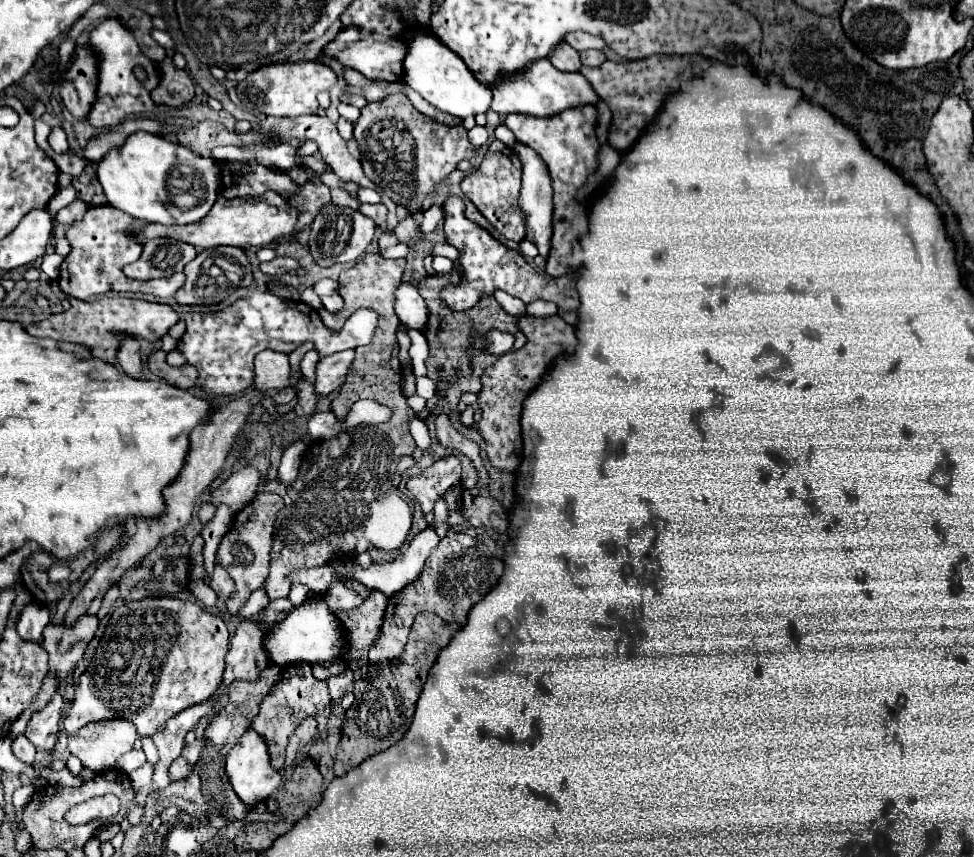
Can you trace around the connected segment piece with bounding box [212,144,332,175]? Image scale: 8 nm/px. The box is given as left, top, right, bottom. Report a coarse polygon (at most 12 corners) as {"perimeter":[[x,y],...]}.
{"perimeter":[[294,144],[214,148],[216,160],[258,162],[290,170],[330,166],[318,156],[298,156]]}

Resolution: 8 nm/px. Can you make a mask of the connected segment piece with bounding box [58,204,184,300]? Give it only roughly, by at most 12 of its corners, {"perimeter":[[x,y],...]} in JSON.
{"perimeter":[[90,206],[66,230],[64,294],[108,290],[170,298],[184,274],[144,282],[122,268],[140,258],[134,218]]}

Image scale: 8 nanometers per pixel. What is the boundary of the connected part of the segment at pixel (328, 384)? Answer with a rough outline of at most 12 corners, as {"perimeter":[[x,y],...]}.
{"perimeter":[[354,350],[322,358],[316,368],[314,392],[338,390],[348,374]]}

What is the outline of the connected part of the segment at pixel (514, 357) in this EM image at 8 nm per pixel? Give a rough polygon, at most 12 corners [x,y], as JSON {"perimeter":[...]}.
{"perimeter":[[522,316],[528,342],[480,376],[490,464],[516,472],[520,410],[550,362],[574,352],[560,316]]}

